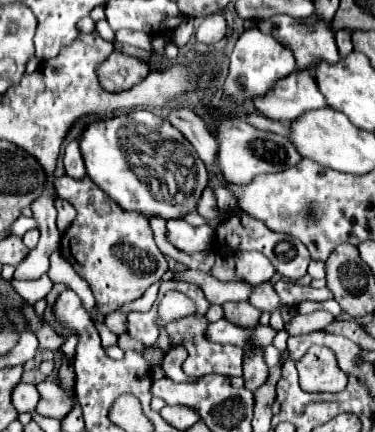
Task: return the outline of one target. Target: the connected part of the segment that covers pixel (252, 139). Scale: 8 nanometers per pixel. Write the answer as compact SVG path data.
M229 119L219 123L217 127L219 137L219 169L225 175L229 183L235 185L247 185L251 179L263 173L281 173L293 165L297 165L303 157L297 153L295 145L287 141L285 137L269 131L255 129L253 125L241 121L241 119Z

